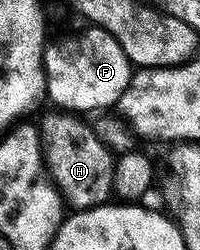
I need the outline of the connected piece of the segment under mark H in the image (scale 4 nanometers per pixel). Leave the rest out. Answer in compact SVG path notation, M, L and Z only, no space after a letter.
M54 112L38 122L44 169L61 198L73 211L105 205L113 197L114 156L98 140L95 129L72 112Z

